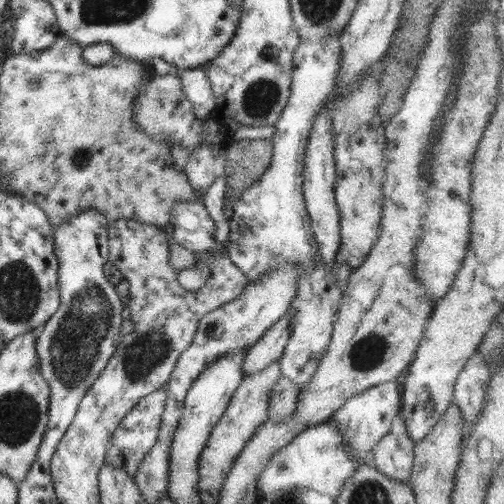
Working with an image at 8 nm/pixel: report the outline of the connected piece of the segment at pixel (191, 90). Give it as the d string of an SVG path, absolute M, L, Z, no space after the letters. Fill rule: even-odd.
M202 68L184 69L178 76L182 83L182 92L192 103L193 113L198 119L206 120L216 104L206 71Z

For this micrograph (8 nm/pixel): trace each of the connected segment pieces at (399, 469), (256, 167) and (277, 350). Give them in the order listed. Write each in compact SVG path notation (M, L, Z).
M407 433L394 436L385 434L374 447L374 466L392 480L410 486L414 460L415 442Z
M240 140L227 148L227 196L244 192L266 172L271 163L272 140Z
M287 311L247 350L242 363L244 376L260 372L274 361L279 360L290 338L292 315L293 312Z

